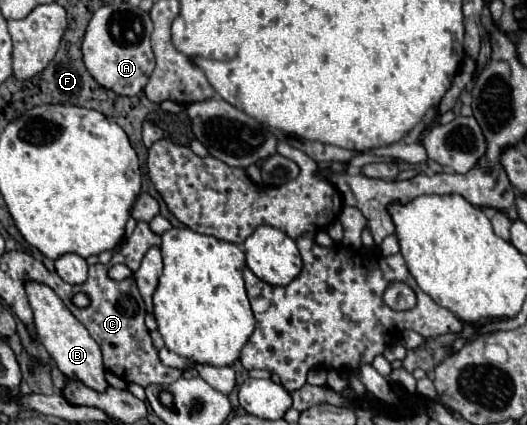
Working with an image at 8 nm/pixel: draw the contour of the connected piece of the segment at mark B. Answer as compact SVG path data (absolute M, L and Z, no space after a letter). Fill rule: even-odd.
M27 283L25 289L27 289L29 303L33 307L39 341L47 349L51 359L57 363L57 367L63 371L63 375L69 379L81 379L81 383L85 383L87 387L93 387L93 391L105 391L105 387L109 387L109 383L105 379L107 369L103 365L103 355L101 355L99 345L87 333L87 329L71 315L71 311L65 307L65 303L47 285Z

